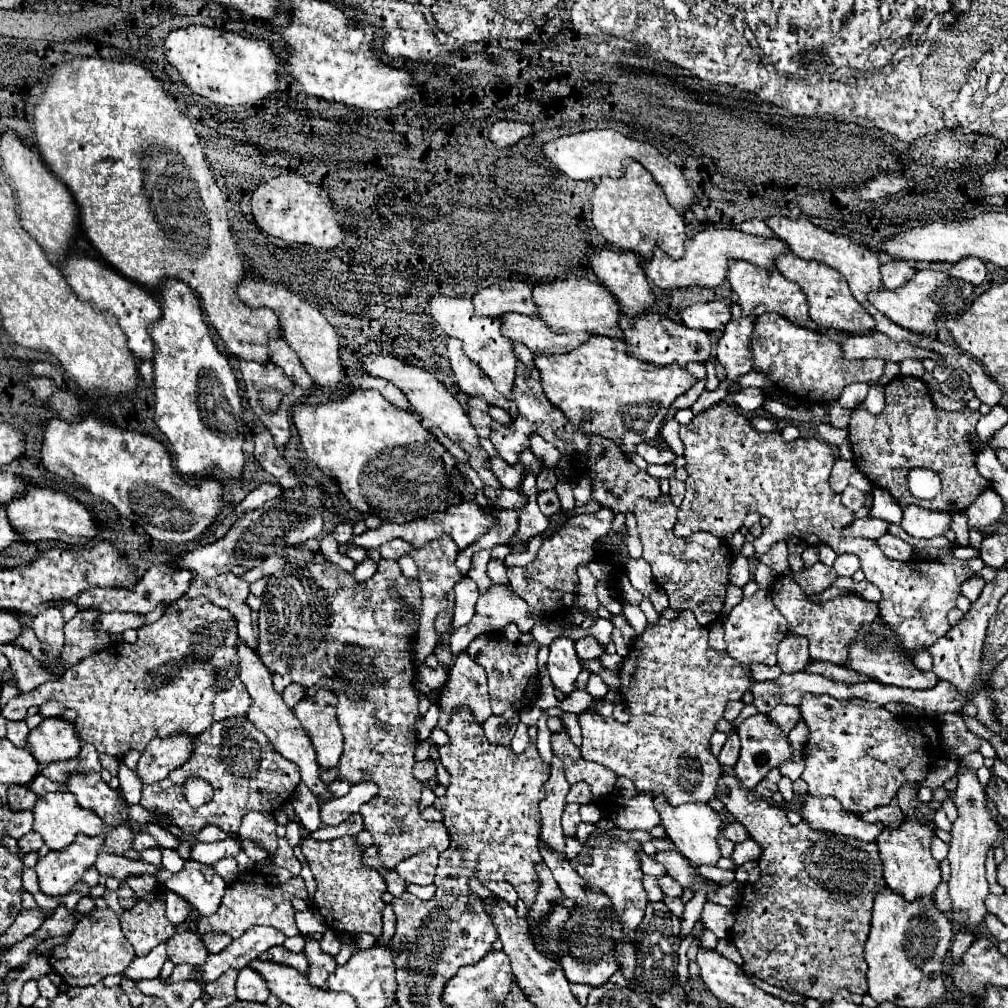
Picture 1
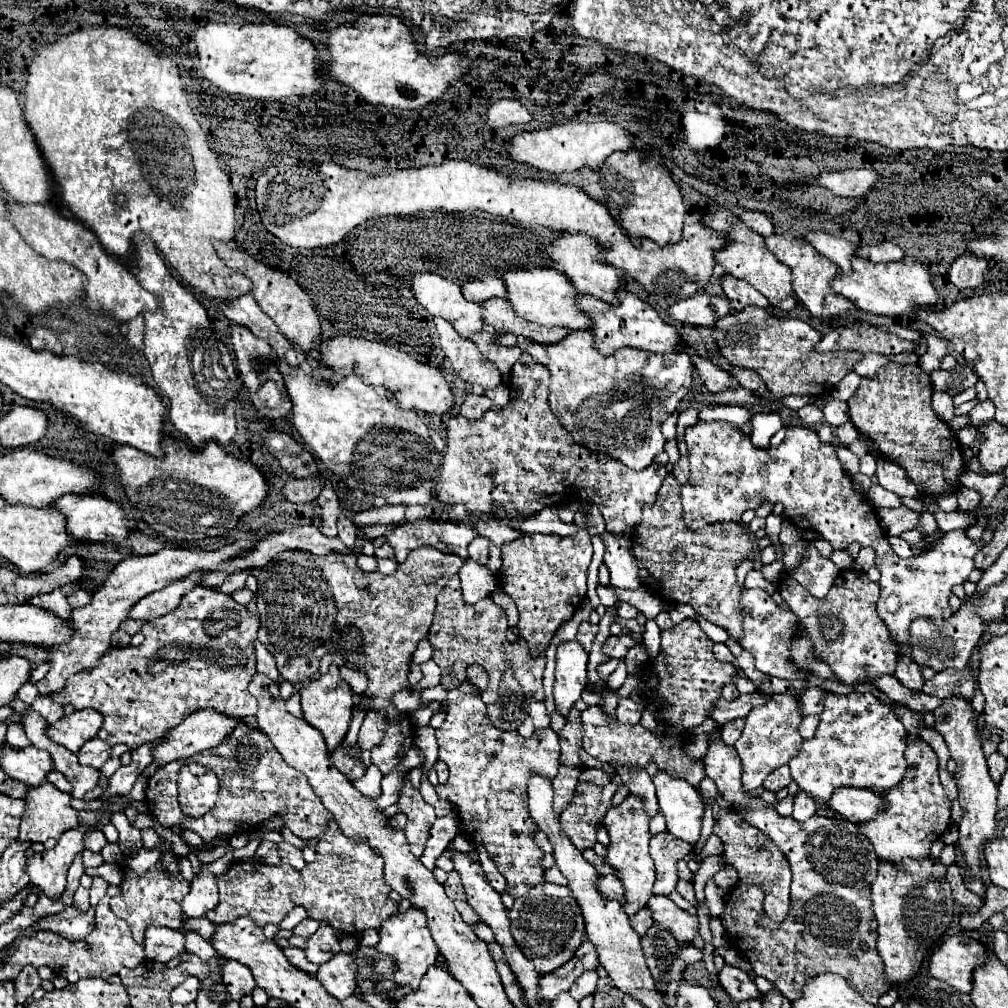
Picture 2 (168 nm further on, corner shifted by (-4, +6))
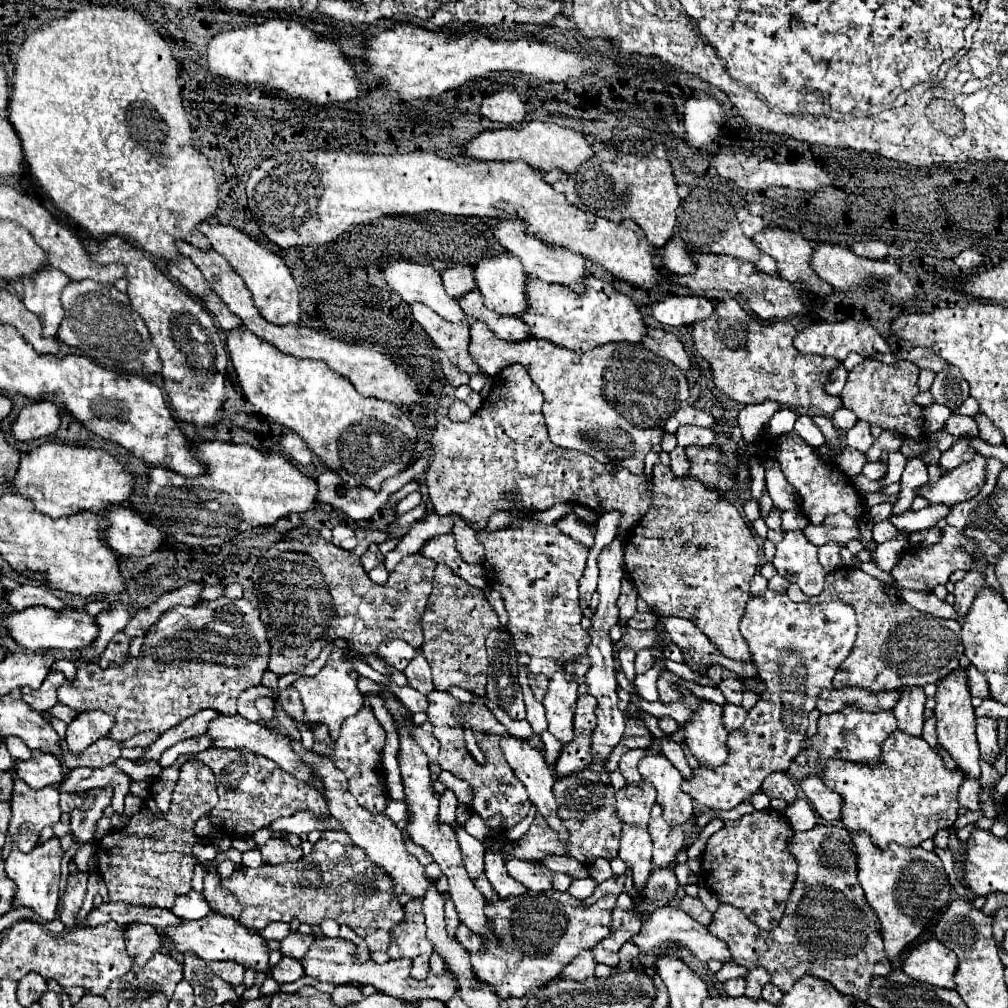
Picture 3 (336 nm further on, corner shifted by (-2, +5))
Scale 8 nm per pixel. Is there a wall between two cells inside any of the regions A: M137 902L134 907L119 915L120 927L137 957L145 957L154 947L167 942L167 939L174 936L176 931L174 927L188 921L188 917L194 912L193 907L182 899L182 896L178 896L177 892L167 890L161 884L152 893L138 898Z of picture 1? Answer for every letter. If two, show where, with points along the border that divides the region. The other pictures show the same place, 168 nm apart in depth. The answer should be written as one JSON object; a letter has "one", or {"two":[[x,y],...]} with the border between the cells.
{"A":{"two":[[166,889],[163,892],[164,915],[175,925]]}}

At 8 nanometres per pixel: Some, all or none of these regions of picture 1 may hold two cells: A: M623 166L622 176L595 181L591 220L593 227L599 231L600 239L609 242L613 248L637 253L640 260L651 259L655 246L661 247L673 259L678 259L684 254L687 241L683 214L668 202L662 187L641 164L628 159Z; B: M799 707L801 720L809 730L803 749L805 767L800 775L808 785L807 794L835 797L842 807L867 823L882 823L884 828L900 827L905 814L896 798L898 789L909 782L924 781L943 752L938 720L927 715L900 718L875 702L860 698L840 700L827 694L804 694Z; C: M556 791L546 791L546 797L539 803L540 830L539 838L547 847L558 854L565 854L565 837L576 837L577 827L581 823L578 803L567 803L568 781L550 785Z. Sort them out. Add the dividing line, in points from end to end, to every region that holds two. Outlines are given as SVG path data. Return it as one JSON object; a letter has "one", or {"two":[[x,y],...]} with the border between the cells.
{"A":"one","B":{"two":[[895,796],[885,805],[880,805],[858,814]]},"C":{"two":[[567,804],[563,807],[560,817],[560,826],[565,836]]}}

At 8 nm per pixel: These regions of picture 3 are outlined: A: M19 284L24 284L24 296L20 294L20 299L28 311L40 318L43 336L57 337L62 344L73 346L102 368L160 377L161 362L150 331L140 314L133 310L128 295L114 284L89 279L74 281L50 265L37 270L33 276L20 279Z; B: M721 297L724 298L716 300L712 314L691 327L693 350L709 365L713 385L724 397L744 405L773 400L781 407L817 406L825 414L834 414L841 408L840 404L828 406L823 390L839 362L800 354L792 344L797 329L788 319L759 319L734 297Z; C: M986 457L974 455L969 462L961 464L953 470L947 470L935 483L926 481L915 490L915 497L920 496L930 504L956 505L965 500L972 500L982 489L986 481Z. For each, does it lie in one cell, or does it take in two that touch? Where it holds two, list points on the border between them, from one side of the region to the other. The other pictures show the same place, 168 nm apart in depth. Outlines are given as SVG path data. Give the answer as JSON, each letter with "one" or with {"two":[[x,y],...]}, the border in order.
{"A":{"two":[[71,279],[61,289],[59,295],[59,303],[64,315],[58,326],[57,336]]},"B":"one","C":"one"}

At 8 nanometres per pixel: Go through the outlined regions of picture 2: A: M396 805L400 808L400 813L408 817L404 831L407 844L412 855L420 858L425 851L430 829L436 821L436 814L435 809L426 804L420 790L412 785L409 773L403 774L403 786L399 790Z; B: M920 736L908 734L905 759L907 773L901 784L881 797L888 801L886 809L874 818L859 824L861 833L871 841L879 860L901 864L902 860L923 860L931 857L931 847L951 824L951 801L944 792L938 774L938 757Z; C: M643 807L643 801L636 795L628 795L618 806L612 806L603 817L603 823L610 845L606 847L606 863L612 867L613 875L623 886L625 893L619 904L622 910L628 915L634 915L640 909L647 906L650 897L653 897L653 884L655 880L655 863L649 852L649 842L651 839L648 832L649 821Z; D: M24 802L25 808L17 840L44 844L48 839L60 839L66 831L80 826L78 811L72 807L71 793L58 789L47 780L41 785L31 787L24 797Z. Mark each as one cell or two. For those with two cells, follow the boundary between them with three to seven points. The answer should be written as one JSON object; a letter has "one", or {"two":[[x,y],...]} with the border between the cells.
{"A":"one","B":"one","C":"one","D":"one"}

